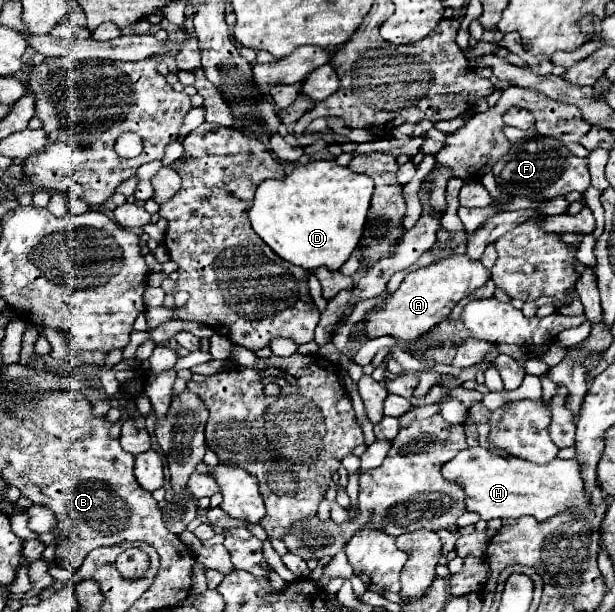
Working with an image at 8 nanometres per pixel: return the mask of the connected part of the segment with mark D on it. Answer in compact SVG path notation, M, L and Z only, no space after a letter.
M312 161L280 181L260 183L248 217L256 235L284 261L308 271L322 265L338 271L364 233L372 191L372 177L352 173L336 161Z

